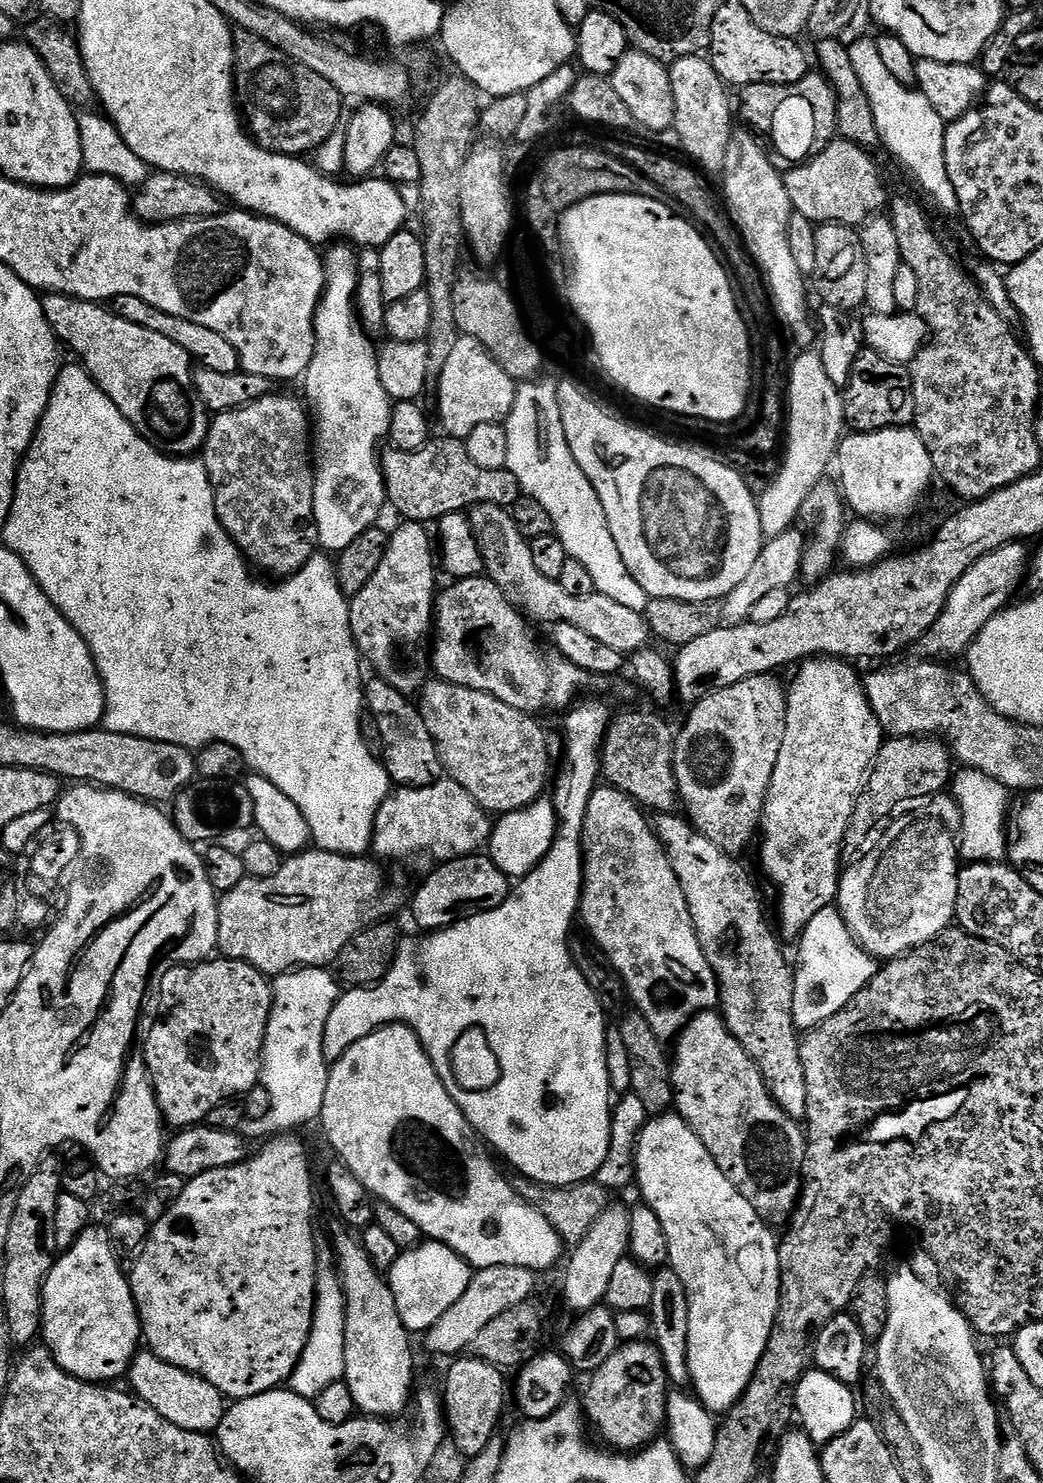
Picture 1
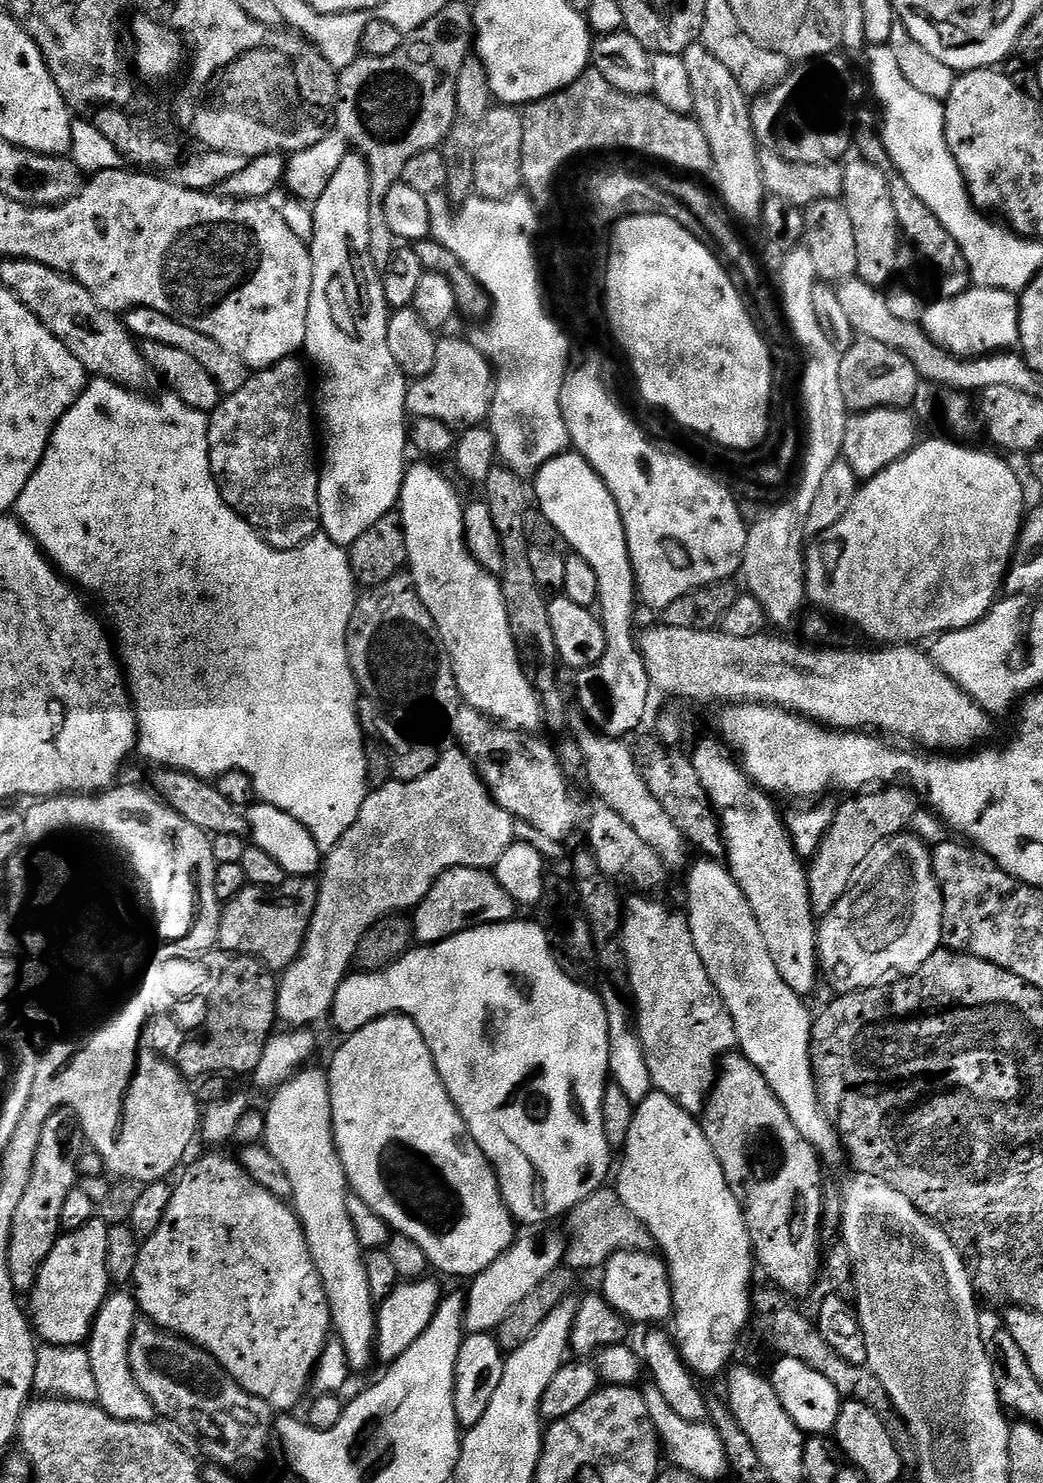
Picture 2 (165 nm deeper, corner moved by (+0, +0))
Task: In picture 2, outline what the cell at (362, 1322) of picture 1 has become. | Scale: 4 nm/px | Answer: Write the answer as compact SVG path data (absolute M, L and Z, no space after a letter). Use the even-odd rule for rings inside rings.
M289 1080L273 1091L271 1095L273 1098L264 1112L265 1132L262 1143L289 1178L290 1204L300 1220L300 1225L304 1228L306 1242L314 1258L314 1266L322 1278L335 1335L344 1343L349 1365L353 1369L364 1368L371 1362L372 1356L374 1360L374 1345L378 1335L378 1304L370 1294L370 1282L364 1265L365 1249L360 1247L358 1238L354 1234L354 1226L350 1222L350 1210L346 1210L350 1185L334 1138L328 1083L324 1080L298 1081Z

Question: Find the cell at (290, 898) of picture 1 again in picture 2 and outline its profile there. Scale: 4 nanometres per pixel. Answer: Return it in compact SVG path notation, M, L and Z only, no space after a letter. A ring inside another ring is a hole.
M288 878L277 888L243 888L223 905L219 947L225 952L255 956L272 970L289 968L304 945L304 936L316 909L317 891L317 881L312 878Z

